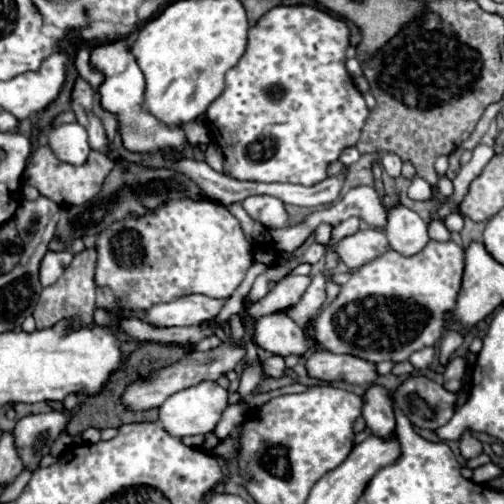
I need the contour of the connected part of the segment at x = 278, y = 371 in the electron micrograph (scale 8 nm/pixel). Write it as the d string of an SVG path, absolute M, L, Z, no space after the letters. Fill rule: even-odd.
M273 356L273 358L269 358L267 362L263 362L263 370L265 370L267 376L271 376L271 378L275 378L275 380L283 378L283 376L285 376L285 370L287 370L283 356Z

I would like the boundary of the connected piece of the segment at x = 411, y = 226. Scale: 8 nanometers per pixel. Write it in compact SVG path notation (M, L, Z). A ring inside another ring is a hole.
M391 204L387 208L385 234L391 248L405 256L417 254L429 242L427 224L403 204Z

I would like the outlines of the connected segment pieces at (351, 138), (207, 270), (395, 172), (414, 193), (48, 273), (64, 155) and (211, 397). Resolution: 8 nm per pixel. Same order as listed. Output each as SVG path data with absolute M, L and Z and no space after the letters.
M275 6L249 28L247 50L227 74L223 94L207 108L209 130L225 154L225 174L253 182L291 182L311 186L327 178L327 166L343 148L355 146L369 108L345 70L351 30L347 22L321 8Z
M173 200L161 206L155 214L113 222L105 232L99 234L95 248L99 254L95 268L95 284L111 288L123 306L143 310L153 304L171 302L187 294L205 294L211 298L231 296L235 288L243 282L251 266L253 250L241 230L239 220L227 210L227 206L219 206L211 200Z
M381 152L381 154L379 154L379 162L381 162L383 170L385 170L389 176L393 176L393 178L399 178L399 176L401 176L401 166L403 166L403 162L401 162L399 156L389 154L389 152Z
M415 176L409 186L409 198L411 200L429 200L431 198L431 186L423 178Z
M47 252L41 262L41 286L51 286L51 282L57 282L57 278L63 274L63 270L71 264L73 254L63 252Z
M61 124L49 132L49 146L55 152L55 156L67 164L79 166L87 160L89 154L89 142L87 142L87 130L73 124Z
M201 382L197 386L191 386L187 390L169 396L159 408L159 420L163 422L163 428L175 438L193 436L193 434L205 436L217 426L227 406L229 406L229 392L225 388L221 388L217 382Z

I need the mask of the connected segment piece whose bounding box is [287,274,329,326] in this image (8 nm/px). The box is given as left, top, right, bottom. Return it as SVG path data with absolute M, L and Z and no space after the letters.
M317 274L313 276L307 292L303 294L303 298L299 300L299 304L295 304L293 308L287 310L287 314L299 324L299 326L305 326L313 314L321 308L321 304L325 302L325 284L329 282L329 276L327 274Z

